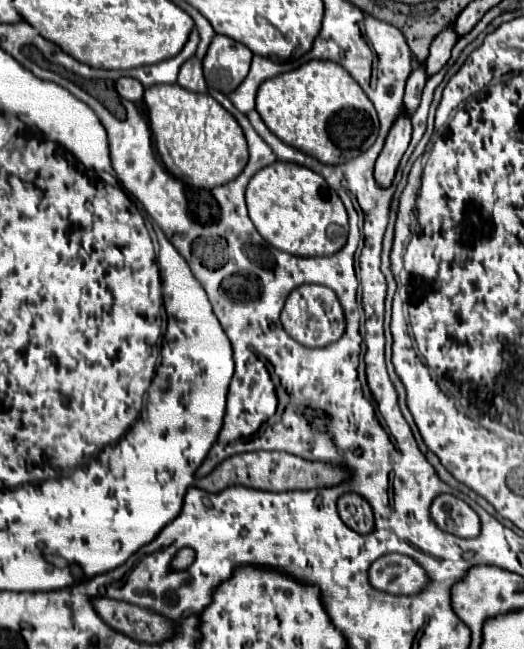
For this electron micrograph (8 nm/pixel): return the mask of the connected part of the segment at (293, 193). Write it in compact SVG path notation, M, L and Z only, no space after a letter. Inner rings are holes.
M274 161L260 169L246 187L248 215L256 231L276 249L294 253L336 253L346 245L348 215L334 189L308 167Z

